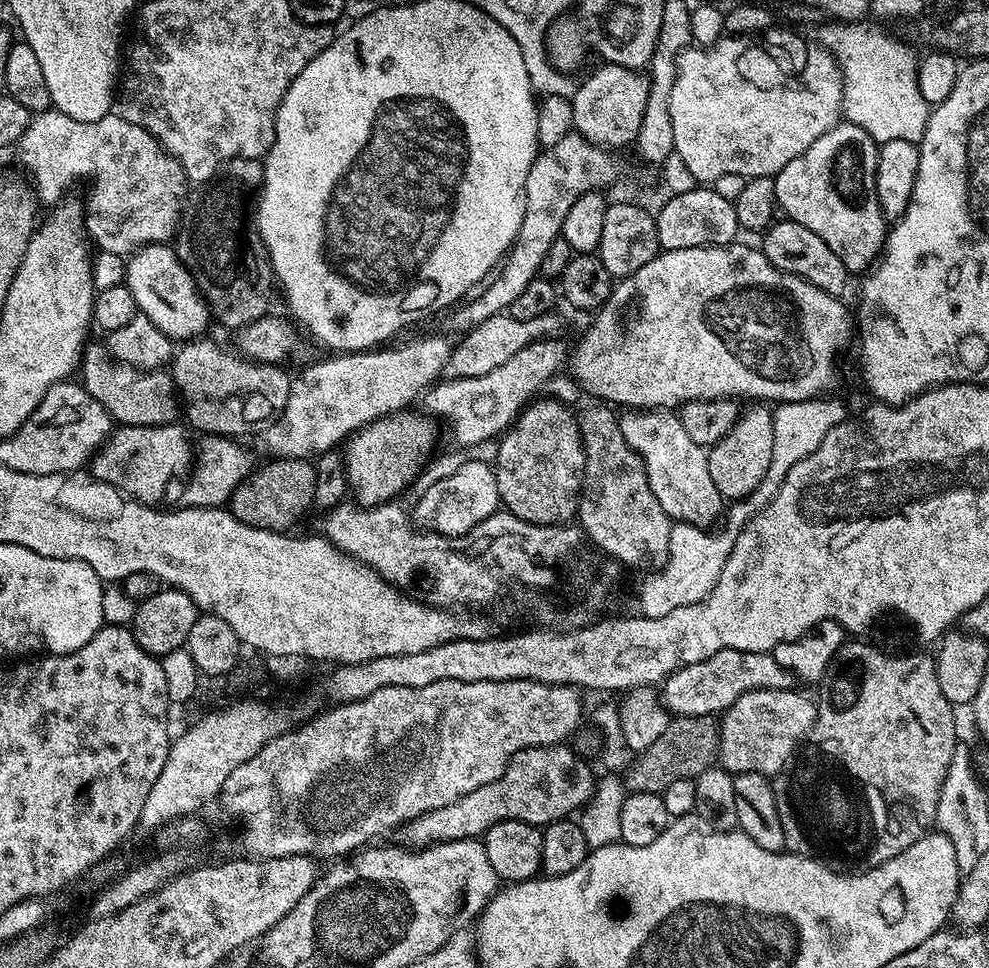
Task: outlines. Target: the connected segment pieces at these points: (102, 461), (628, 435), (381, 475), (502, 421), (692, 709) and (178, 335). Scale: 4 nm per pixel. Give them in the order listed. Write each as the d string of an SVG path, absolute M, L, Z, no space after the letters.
M180 422L164 424L161 428L125 424L117 427L96 451L90 461L90 475L95 480L114 486L119 492L141 504L163 506L168 510L218 508L231 501L236 487L247 480L253 471L252 456L240 444L243 443L226 436L197 432Z
M624 410L618 419L626 442L644 459L644 469L658 506L673 521L711 529L725 515L726 501L710 479L706 449L687 436L679 415L672 410Z
M403 410L393 413L392 416L383 416L381 420L374 420L360 427L348 437L346 471L348 486L355 503L371 506L395 501L399 497L396 495L419 474L420 467L424 463L425 467L437 451L437 421L423 411L412 411Z
M560 338L535 340L530 346L518 350L518 354L514 354L514 358L503 366L498 366L498 370L490 370L490 374L482 374L478 378L444 380L428 388L422 396L423 407L433 417L448 423L458 443L479 446L484 440L499 437L539 393L536 391L539 388L541 391L563 369L560 368L563 364L565 367L569 356L569 345L564 345Z
M718 650L702 662L677 668L662 684L662 703L673 717L722 714L740 697L754 690L789 691L794 677L790 670L780 665L772 652L747 652L746 650Z
M167 243L145 244L132 253L126 264L126 283L134 294L139 315L154 321L174 342L187 342L207 333L208 303L188 267L176 256L175 247Z

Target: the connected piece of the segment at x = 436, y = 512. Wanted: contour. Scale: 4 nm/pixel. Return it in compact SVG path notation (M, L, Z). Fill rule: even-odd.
M465 459L464 465L454 470L454 474L441 480L433 479L431 483L421 494L420 501L416 504L416 512L414 508L414 520L417 525L423 526L427 531L436 532L439 536L466 534L474 530L478 522L501 511L496 469L487 460Z

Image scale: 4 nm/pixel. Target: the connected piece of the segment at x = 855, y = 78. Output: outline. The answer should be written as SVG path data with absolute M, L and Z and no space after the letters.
M828 22L820 32L820 40L832 51L831 59L840 66L844 76L844 99L842 116L849 124L862 126L866 134L876 139L877 145L894 142L894 138L902 138L906 142L919 142L924 136L930 115L930 105L922 98L922 90L918 90L918 56L912 53L908 44L879 32L876 28L863 28L860 22Z

